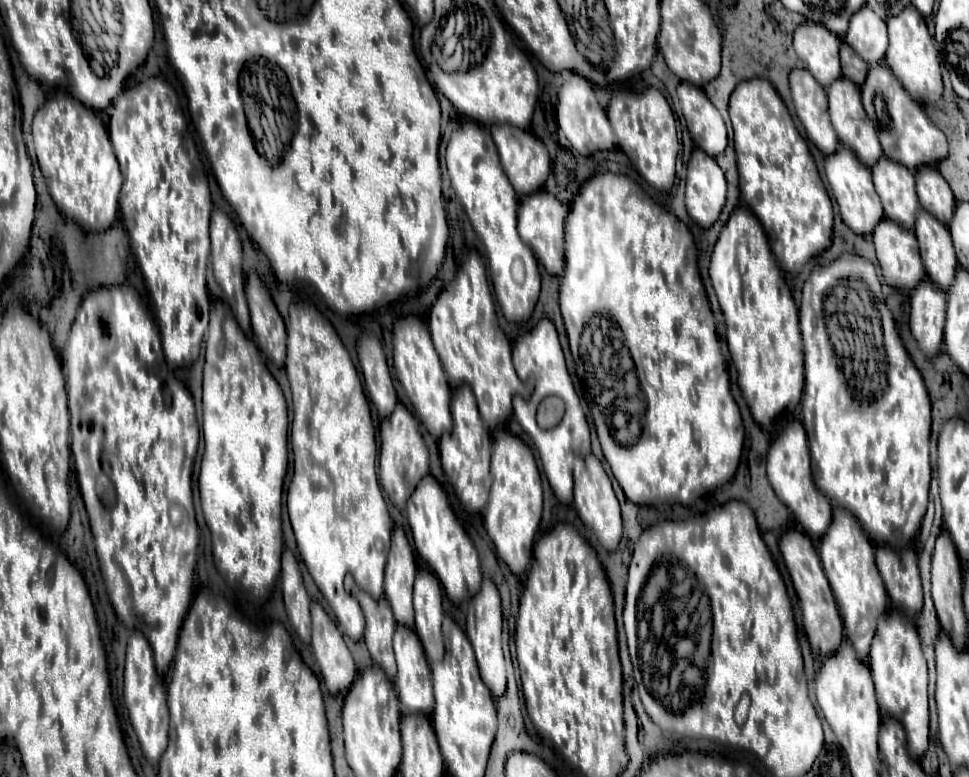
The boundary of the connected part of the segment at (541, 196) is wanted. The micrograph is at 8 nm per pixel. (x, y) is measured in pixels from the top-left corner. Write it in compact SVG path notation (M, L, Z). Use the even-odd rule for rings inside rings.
M546 191L530 193L530 197L522 197L518 207L518 231L520 237L532 247L534 255L540 259L544 269L550 275L560 275L564 269L564 219L568 215L568 205L558 201L554 195Z

